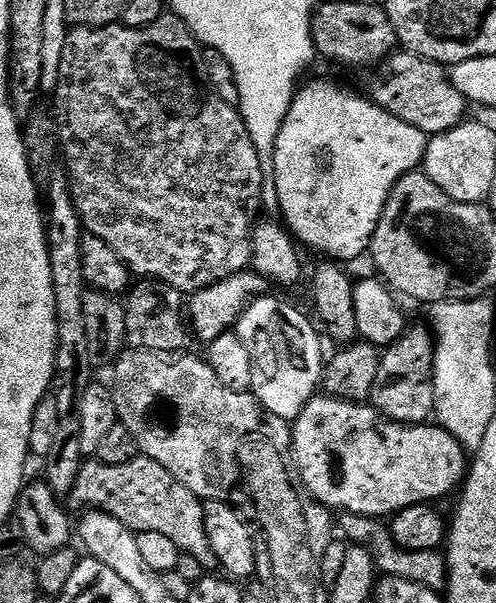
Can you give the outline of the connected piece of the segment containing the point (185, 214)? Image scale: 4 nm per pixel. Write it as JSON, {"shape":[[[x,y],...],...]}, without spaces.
{"shape":[[[164,17],[151,27],[112,25],[68,30],[61,58],[59,84],[53,100],[61,159],[67,162],[65,174],[71,180],[73,201],[86,234],[101,237],[101,241],[117,252],[136,276],[160,279],[162,283],[173,285],[173,289],[184,293],[194,293],[209,285],[217,285],[251,267],[251,235],[255,232],[257,222],[255,214],[260,214],[263,201],[261,161],[257,157],[257,149],[253,149],[253,137],[249,137],[249,129],[245,129],[243,116],[236,108],[221,101],[221,97],[212,89],[205,69],[204,48],[182,19]]]}

